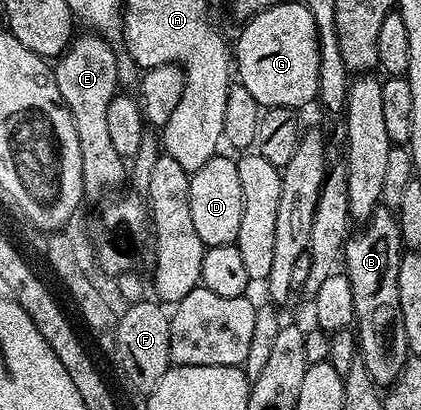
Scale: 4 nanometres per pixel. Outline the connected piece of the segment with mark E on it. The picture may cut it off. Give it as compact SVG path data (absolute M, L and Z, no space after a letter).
M94 33L76 34L67 46L67 50L54 60L53 70L57 89L61 89L63 103L77 125L77 141L81 141L81 169L83 170L83 189L88 196L110 196L119 182L129 175L128 164L117 153L109 134L108 109L109 101L120 90L119 61L110 42L102 35Z

